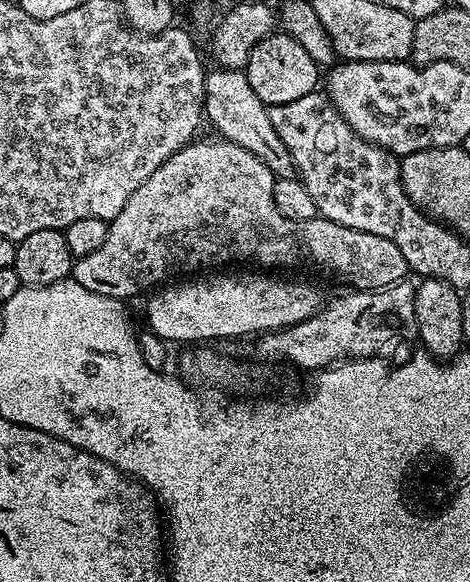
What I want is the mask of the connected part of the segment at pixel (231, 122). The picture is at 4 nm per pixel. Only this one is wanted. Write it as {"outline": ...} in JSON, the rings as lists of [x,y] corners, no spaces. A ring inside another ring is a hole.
{"outline":[[[212,68],[204,75],[204,114],[212,121],[219,137],[225,142],[238,144],[238,148],[246,148],[277,178],[291,178],[294,174],[292,157],[283,140],[274,132],[274,124],[270,124],[268,107],[258,100],[254,88],[250,88],[250,80],[244,70],[221,70]]]}

